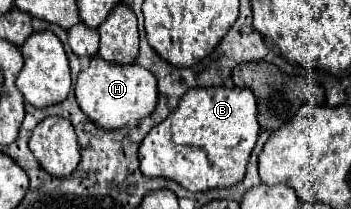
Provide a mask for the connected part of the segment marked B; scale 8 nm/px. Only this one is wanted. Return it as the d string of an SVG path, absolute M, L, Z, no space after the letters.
M195 87L187 91L177 109L143 139L139 147L139 169L145 177L165 177L193 193L231 187L245 177L257 137L257 101L249 89Z

